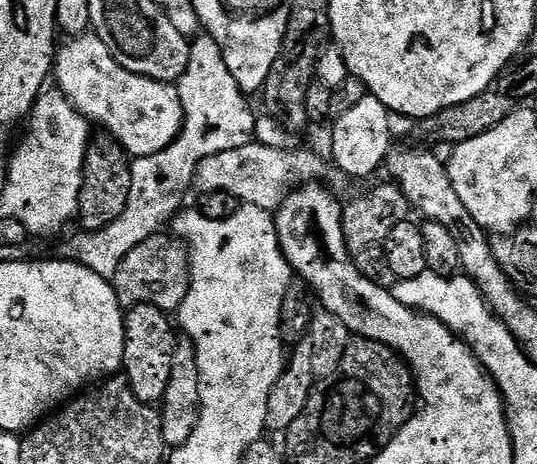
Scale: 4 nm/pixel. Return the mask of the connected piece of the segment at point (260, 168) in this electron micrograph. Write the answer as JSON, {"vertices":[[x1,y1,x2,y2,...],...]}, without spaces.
{"vertices":[[253,141,202,161,197,165,195,186,200,187,201,192,230,193,230,197,238,197,241,204,275,212,283,205,285,197,301,185,323,181,333,192,347,189,349,176,330,165,325,156,324,159,312,151,283,151,280,147,267,147,260,141]]}

